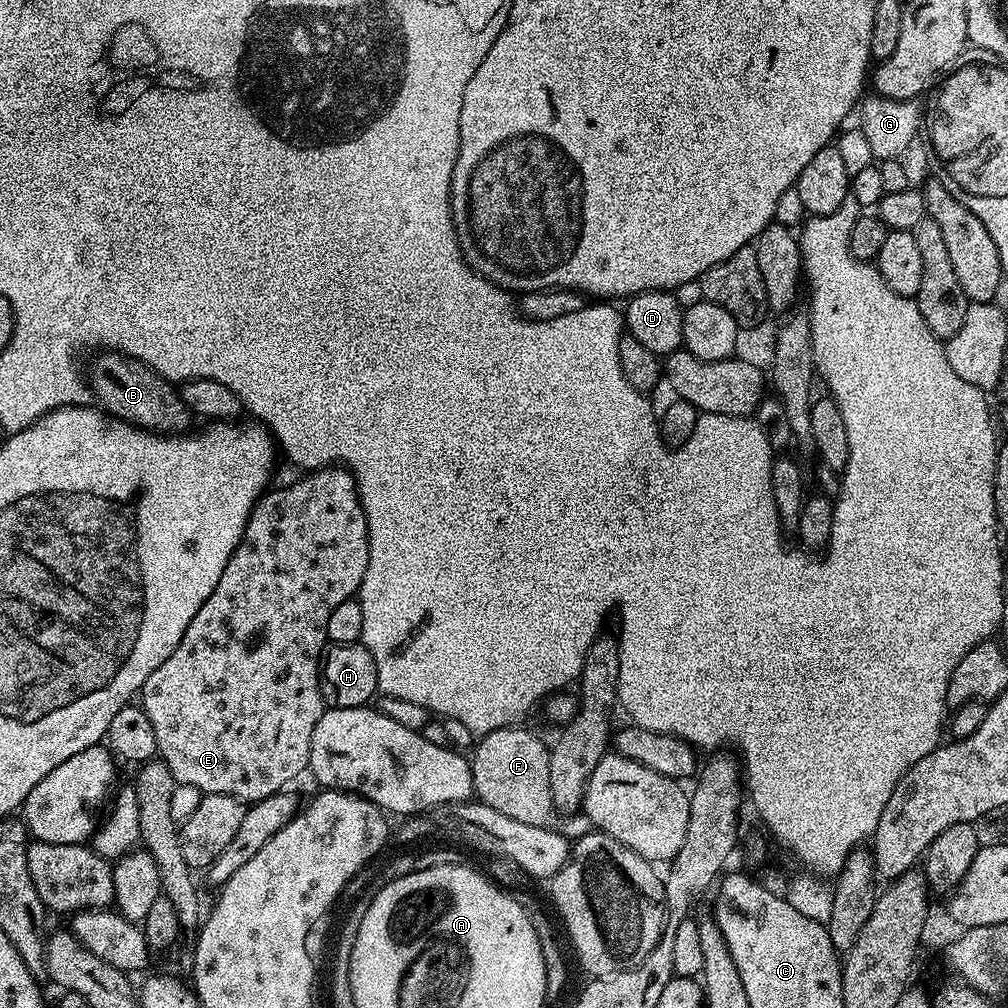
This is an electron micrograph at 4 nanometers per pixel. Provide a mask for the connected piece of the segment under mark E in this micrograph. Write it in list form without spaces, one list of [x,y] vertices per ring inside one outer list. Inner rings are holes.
[[[317,468],[301,476],[304,477],[294,481],[289,488],[269,491],[260,497],[250,514],[240,545],[234,550],[230,562],[226,562],[226,570],[222,570],[218,586],[214,586],[214,594],[206,598],[202,610],[194,614],[194,622],[186,626],[186,634],[182,634],[182,642],[178,642],[174,654],[170,654],[170,658],[166,658],[166,662],[146,678],[142,689],[142,707],[154,726],[159,759],[169,768],[177,785],[197,788],[200,794],[222,794],[233,796],[235,800],[255,802],[285,791],[295,776],[305,775],[310,758],[310,738],[314,734],[314,726],[318,726],[318,718],[326,711],[320,693],[320,661],[329,643],[326,622],[330,622],[330,614],[335,608],[359,593],[360,583],[368,569],[368,519],[356,493],[356,479],[347,468]]]

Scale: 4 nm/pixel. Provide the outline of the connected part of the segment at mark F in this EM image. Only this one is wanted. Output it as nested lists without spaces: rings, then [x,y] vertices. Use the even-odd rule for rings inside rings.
[[[524,726],[494,730],[479,737],[470,752],[475,799],[515,821],[538,827],[547,825],[548,819],[554,816],[548,750],[549,745],[527,732]]]

